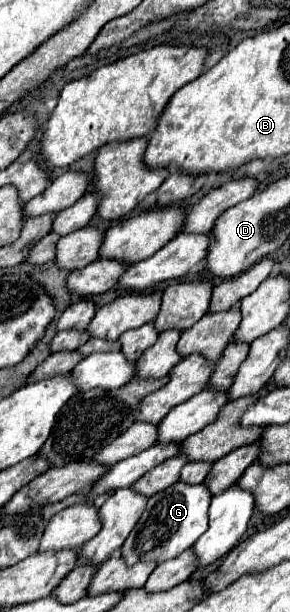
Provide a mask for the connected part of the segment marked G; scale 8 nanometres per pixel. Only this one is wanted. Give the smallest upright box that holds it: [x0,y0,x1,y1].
[122,481,212,565]

